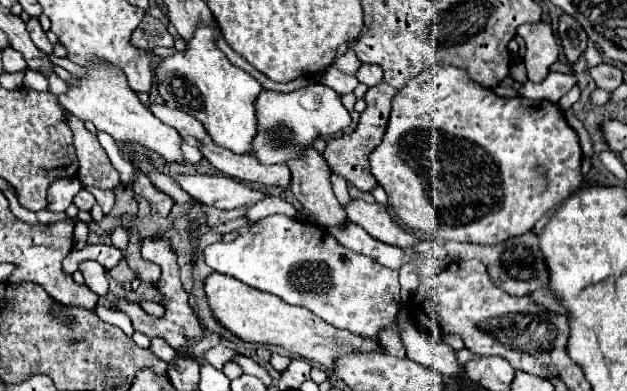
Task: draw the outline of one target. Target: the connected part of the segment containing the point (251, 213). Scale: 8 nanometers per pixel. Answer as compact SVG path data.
M269 196L269 198L265 198L265 200L261 200L261 202L253 204L253 206L249 206L245 218L249 220L249 224L255 224L255 222L259 222L265 216L275 214L283 214L294 218L297 215L297 210L286 200L276 196Z

